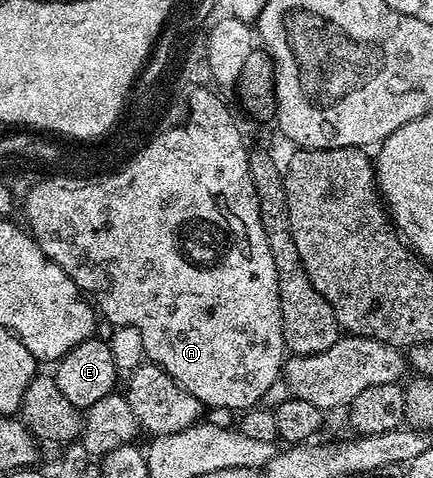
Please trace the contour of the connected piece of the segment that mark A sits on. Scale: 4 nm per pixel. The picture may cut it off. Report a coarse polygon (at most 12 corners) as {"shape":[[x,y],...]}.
{"shape":[[244,133],[42,177],[28,230],[207,408],[288,352]]}

